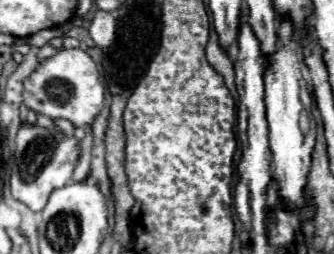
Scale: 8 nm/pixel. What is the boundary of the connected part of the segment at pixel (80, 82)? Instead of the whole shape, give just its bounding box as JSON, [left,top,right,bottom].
[22,49,104,131]

